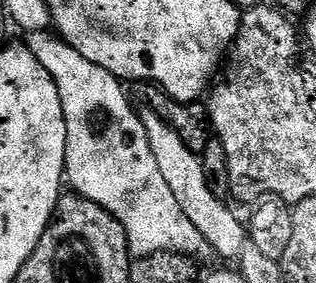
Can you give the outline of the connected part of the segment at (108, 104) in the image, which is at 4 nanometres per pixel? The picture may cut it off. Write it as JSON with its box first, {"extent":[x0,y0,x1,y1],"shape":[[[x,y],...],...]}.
{"extent":[25,30,214,258],"shape":[[[49,30],[30,31],[25,44],[33,56],[44,65],[60,90],[62,111],[66,122],[66,168],[68,185],[83,198],[101,204],[126,232],[130,250],[134,257],[140,258],[161,251],[184,254],[192,258],[213,258],[214,250],[205,236],[190,223],[181,209],[177,196],[170,191],[157,161],[151,151],[146,130],[137,110],[134,110],[120,79],[86,60],[75,48]]]}

